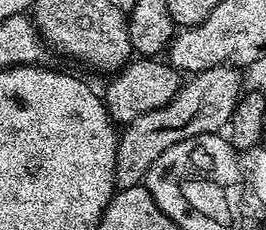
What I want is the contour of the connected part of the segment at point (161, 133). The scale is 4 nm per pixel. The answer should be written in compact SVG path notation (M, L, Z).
M219 63L208 71L196 71L191 79L182 84L179 92L161 109L139 115L132 123L126 124L119 135L117 145L117 165L115 166L115 185L120 191L140 186L146 180L149 169L169 145L185 141L194 135L214 135L222 132L230 124L231 115L244 90L240 68L227 63Z

